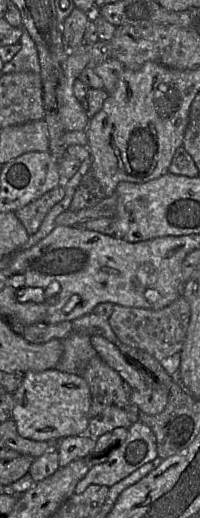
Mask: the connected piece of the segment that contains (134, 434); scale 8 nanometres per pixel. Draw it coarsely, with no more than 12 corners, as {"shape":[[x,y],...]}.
{"shape":[[138,420],[108,460],[74,493],[110,487],[157,457],[155,434]]}

